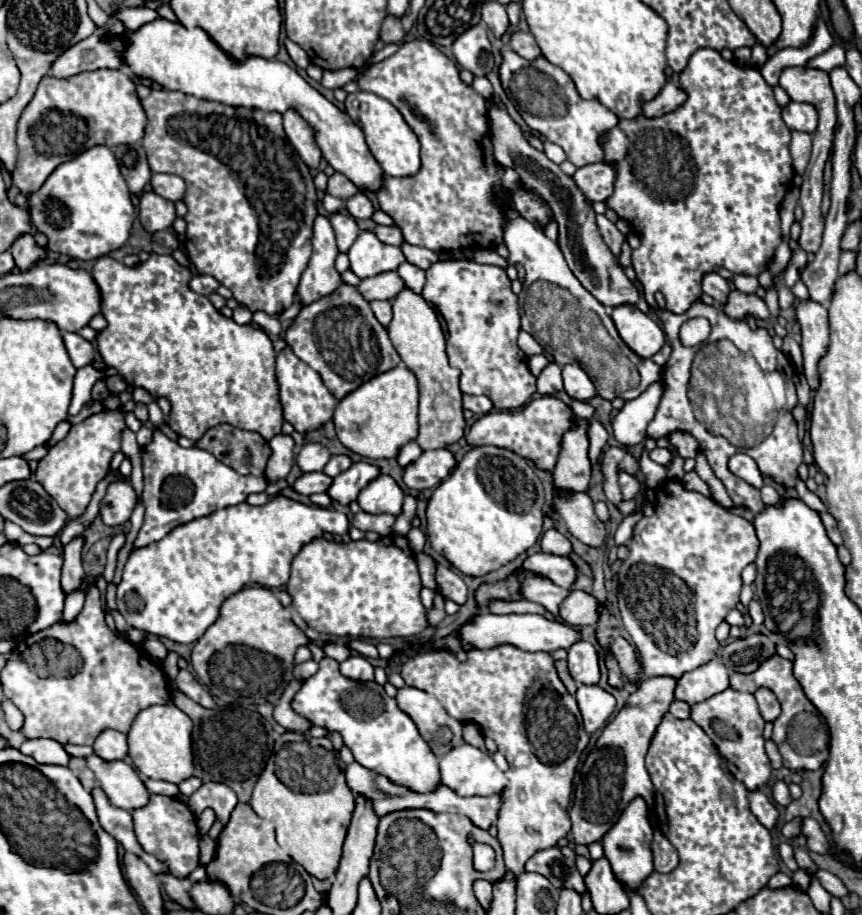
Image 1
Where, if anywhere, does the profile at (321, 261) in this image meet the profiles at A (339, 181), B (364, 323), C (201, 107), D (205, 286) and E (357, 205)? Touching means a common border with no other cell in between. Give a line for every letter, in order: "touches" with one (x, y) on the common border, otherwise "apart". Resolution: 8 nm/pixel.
A: apart
B: touches (323, 296)
C: touches (309, 257)
D: apart
E: apart

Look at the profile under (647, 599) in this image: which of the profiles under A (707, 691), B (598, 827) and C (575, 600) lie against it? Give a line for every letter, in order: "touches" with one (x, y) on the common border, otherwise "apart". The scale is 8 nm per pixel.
A: touches (695, 667)
B: touches (660, 675)
C: apart

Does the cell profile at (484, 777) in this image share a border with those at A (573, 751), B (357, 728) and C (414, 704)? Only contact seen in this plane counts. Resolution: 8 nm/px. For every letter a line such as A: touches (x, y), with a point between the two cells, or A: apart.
A: touches (506, 782)
B: touches (439, 772)
C: touches (451, 749)

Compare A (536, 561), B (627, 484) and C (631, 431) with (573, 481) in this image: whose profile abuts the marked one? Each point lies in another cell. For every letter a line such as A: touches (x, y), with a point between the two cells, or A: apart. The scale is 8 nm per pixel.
A: apart
B: apart
C: apart

